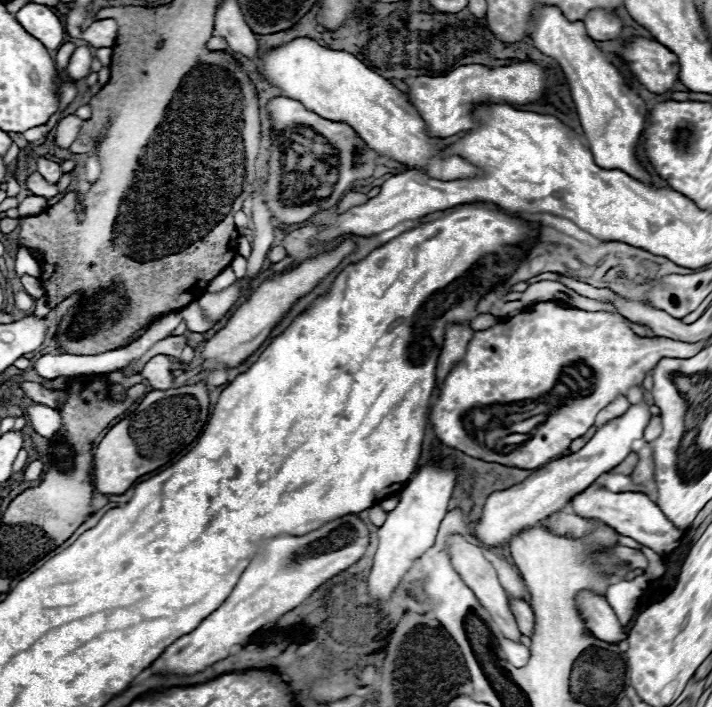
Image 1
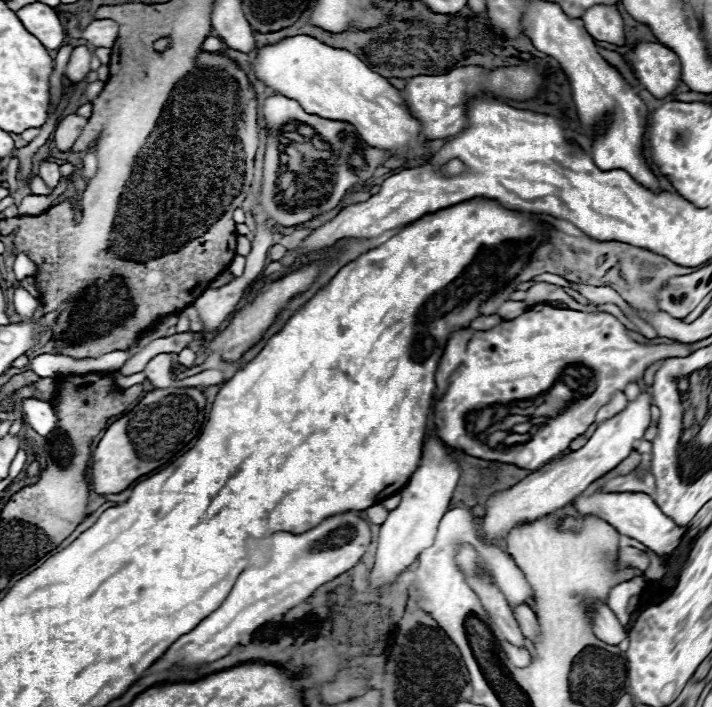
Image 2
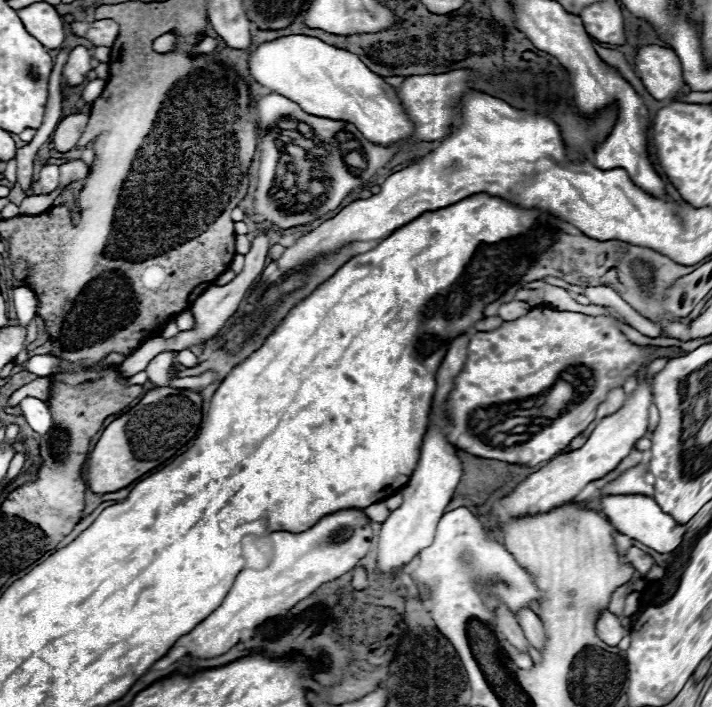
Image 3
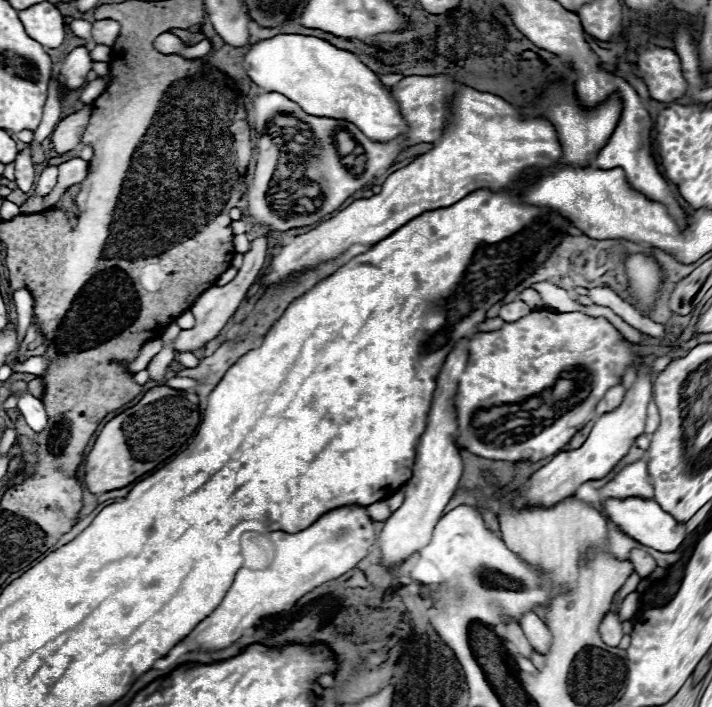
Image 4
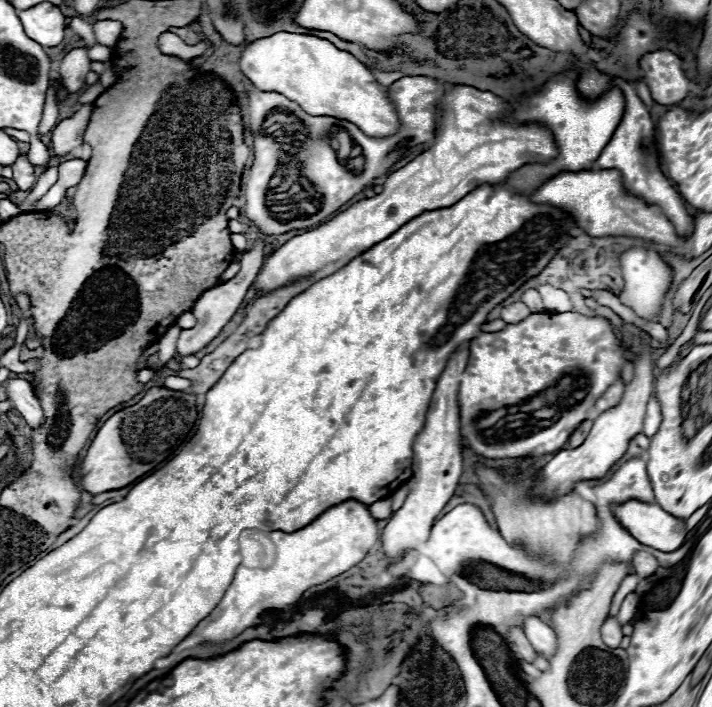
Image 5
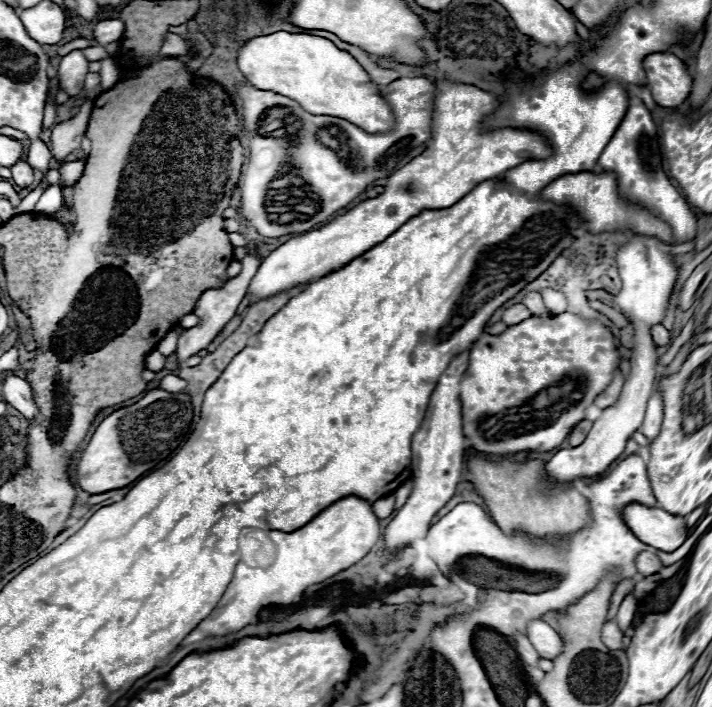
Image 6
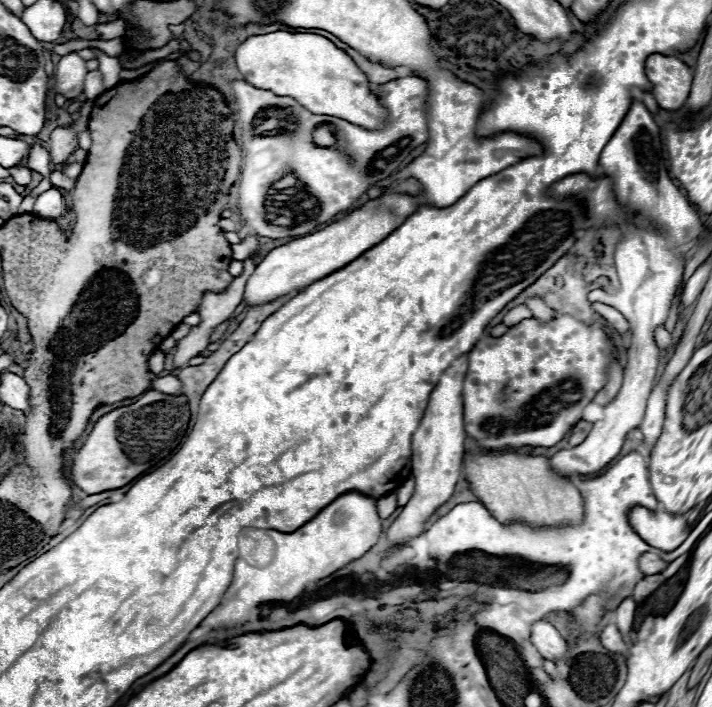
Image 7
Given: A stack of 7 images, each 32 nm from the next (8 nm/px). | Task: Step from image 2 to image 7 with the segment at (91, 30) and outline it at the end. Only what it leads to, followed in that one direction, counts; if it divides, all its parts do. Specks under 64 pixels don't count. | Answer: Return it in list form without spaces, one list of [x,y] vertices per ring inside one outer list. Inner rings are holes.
[[[106,22],[106,24],[98,24],[96,32],[100,34],[100,40],[112,40],[112,38],[120,38],[124,30],[124,22]]]

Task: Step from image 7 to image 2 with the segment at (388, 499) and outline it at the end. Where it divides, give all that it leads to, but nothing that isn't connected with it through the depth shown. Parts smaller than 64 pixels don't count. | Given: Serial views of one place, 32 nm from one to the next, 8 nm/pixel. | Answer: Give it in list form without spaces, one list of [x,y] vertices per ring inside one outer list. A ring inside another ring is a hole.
[[[374,504],[374,506],[370,506],[370,508],[366,510],[366,514],[368,514],[368,520],[370,520],[370,522],[382,524],[384,518],[388,516],[388,510],[386,510],[382,504]]]

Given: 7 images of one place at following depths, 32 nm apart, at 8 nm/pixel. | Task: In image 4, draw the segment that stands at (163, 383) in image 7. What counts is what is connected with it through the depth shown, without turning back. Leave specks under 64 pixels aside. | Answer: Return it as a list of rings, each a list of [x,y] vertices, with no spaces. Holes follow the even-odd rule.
[[[174,376],[174,378],[168,378],[168,380],[166,380],[166,386],[168,386],[168,388],[174,388],[174,390],[190,390],[190,388],[196,386],[196,380]]]

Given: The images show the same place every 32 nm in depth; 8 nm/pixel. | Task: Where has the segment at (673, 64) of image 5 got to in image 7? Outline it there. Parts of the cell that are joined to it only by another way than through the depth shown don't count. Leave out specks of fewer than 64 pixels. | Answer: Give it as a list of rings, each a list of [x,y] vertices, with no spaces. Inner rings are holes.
[[[652,54],[646,60],[646,76],[654,86],[652,94],[660,108],[674,112],[686,102],[692,86],[692,72],[682,60]]]

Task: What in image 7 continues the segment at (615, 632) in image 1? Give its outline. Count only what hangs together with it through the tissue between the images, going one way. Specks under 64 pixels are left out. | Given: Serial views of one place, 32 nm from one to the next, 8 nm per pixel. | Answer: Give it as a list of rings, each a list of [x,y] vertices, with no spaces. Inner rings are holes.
[[[608,624],[608,626],[602,630],[600,640],[602,640],[602,646],[604,646],[608,652],[612,652],[612,654],[620,654],[622,658],[628,658],[628,650],[630,650],[630,646],[622,640],[622,636],[620,636],[616,624]]]

